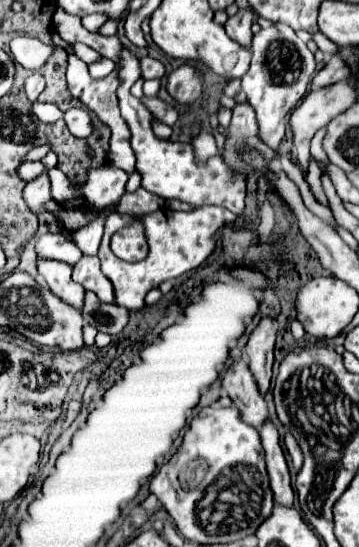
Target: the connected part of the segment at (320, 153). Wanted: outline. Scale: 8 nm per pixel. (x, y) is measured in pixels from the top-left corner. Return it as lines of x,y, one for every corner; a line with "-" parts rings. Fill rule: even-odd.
322,128
314,134
312,138
312,148
310,148
310,154
314,156
314,158
320,158
322,162
328,162
326,158
324,158
324,150
322,150
322,138
324,138
324,134
326,134
326,128

